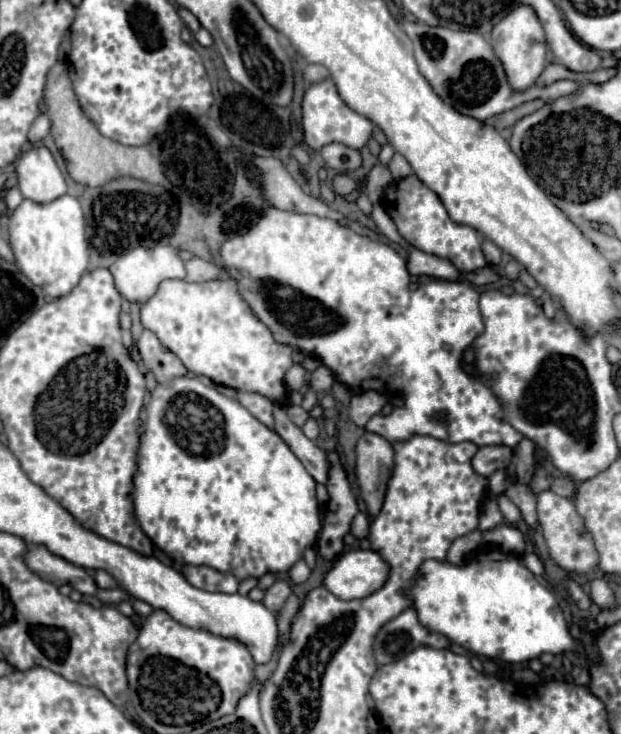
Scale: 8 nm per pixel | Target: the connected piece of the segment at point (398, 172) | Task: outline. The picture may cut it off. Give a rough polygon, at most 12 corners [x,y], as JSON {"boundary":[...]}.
{"boundary":[[397,151],[389,163],[394,180],[415,175],[409,161]]}

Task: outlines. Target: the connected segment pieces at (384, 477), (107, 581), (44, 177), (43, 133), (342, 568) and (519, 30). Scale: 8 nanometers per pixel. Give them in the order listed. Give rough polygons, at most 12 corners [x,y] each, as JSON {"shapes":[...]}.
{"shapes":[[[365,433],[357,441],[357,481],[373,517],[381,511],[395,451]],[[97,571],[99,589],[117,587],[117,579],[107,571]],[[45,147],[17,163],[17,187],[41,205],[67,193],[67,183]],[[39,115],[29,129],[29,143],[47,137],[47,115]],[[377,551],[335,559],[325,587],[339,599],[379,591],[389,565]],[[517,5],[493,27],[491,47],[511,87],[545,69],[545,33],[533,7]]]}

